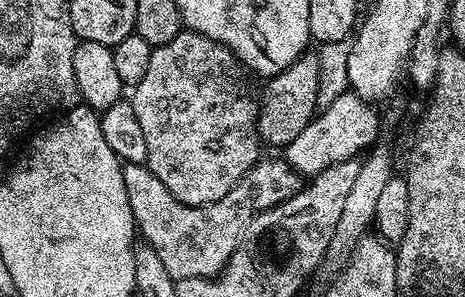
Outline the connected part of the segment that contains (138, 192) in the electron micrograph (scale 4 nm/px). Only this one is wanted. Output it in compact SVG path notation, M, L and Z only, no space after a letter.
M265 157L237 182L227 197L219 197L219 201L202 207L192 207L179 202L145 163L126 163L121 172L136 230L140 238L155 249L159 261L163 261L167 273L171 273L175 281L220 275L225 262L242 242L250 221L259 213L287 201L303 186L302 176L284 158Z

